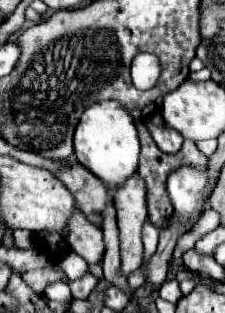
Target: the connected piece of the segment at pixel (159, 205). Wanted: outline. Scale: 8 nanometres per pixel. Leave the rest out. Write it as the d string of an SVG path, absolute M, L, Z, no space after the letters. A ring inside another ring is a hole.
M136 121L136 127L138 127L138 133L140 133L140 143L142 143L142 153L140 153L140 167L138 167L138 175L144 179L146 183L146 201L148 201L148 219L152 225L162 225L166 221L166 217L170 217L172 213L172 205L170 205L170 199L168 199L168 193L166 193L166 177L170 171L178 169L180 165L194 165L198 169L204 169L206 163L208 163L208 157L204 157L198 147L194 145L194 141L186 141L184 147L182 147L182 153L176 153L176 155L166 155L162 153L154 139L150 137L150 131L146 129L146 123L144 121Z

